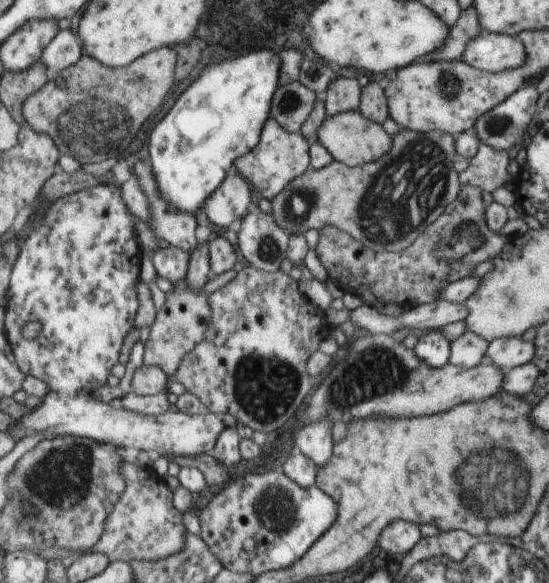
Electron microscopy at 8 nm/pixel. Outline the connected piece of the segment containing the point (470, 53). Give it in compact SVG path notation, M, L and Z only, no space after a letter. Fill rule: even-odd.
M483 31L466 42L461 59L476 71L498 73L522 66L526 60L526 50L517 36Z

